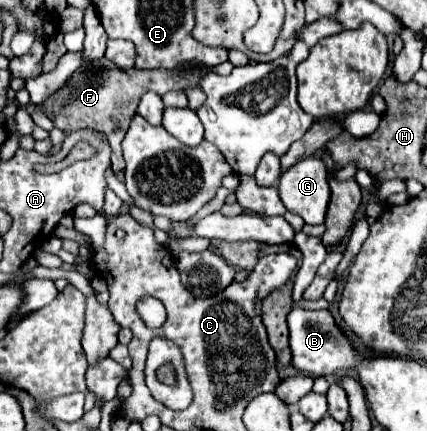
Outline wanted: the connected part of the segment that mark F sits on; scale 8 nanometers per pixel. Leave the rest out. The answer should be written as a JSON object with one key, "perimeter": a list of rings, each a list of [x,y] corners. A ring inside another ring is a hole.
{"perimeter":[[[101,59],[101,71],[99,71],[99,63],[95,63],[95,67],[77,69],[77,73],[57,93],[53,93],[41,105],[41,109],[45,115],[51,115],[51,121],[55,123],[55,127],[63,131],[73,131],[73,129],[83,129],[83,127],[93,127],[93,129],[103,131],[111,145],[111,163],[117,165],[117,171],[119,171],[125,167],[125,159],[121,155],[121,141],[129,129],[133,115],[137,113],[137,105],[143,93],[153,89],[157,95],[165,95],[167,91],[197,87],[201,75],[203,71],[199,69],[193,69],[189,73],[179,73],[171,69],[169,71],[167,69],[119,71],[117,67],[111,67],[107,59]]]}

